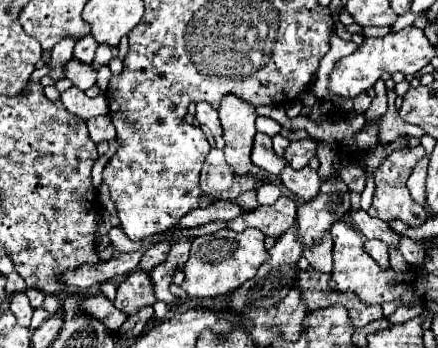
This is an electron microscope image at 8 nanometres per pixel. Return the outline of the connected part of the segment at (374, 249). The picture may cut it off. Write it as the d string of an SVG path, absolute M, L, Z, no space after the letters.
M367 239L367 241L365 241L365 251L367 251L381 267L389 267L387 245L381 243L381 239Z

